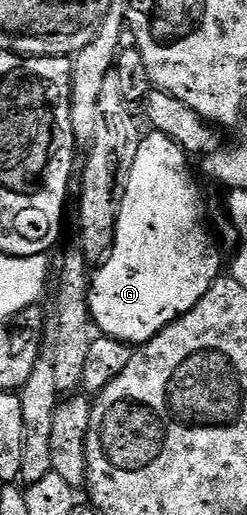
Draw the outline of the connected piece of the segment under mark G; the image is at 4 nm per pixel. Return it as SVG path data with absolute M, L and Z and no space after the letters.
M154 132L148 136L139 138L136 154L134 155L134 163L130 167L130 175L128 182L124 188L124 198L120 204L118 211L118 219L116 220L116 238L112 244L112 249L108 256L104 258L100 269L91 274L90 284L88 287L88 303L86 312L90 318L91 324L103 336L112 338L115 341L123 342L129 347L139 347L144 342L154 339L156 333L161 333L171 321L177 321L182 315L186 315L186 311L190 311L200 302L206 295L206 291L210 291L210 287L221 276L220 270L220 253L212 246L212 241L208 238L208 229L204 226L204 221L200 218L200 205L196 202L196 185L192 182L192 177L187 173L189 158L183 149L176 145L170 138L161 133Z

